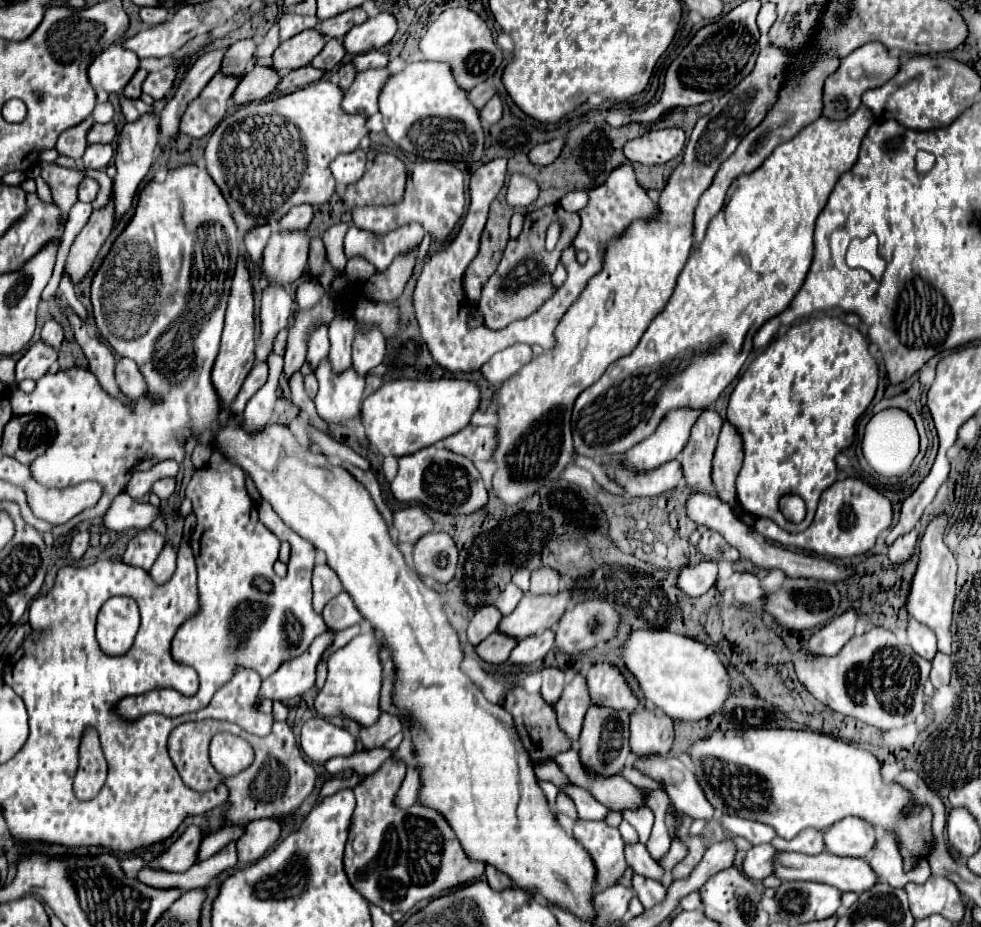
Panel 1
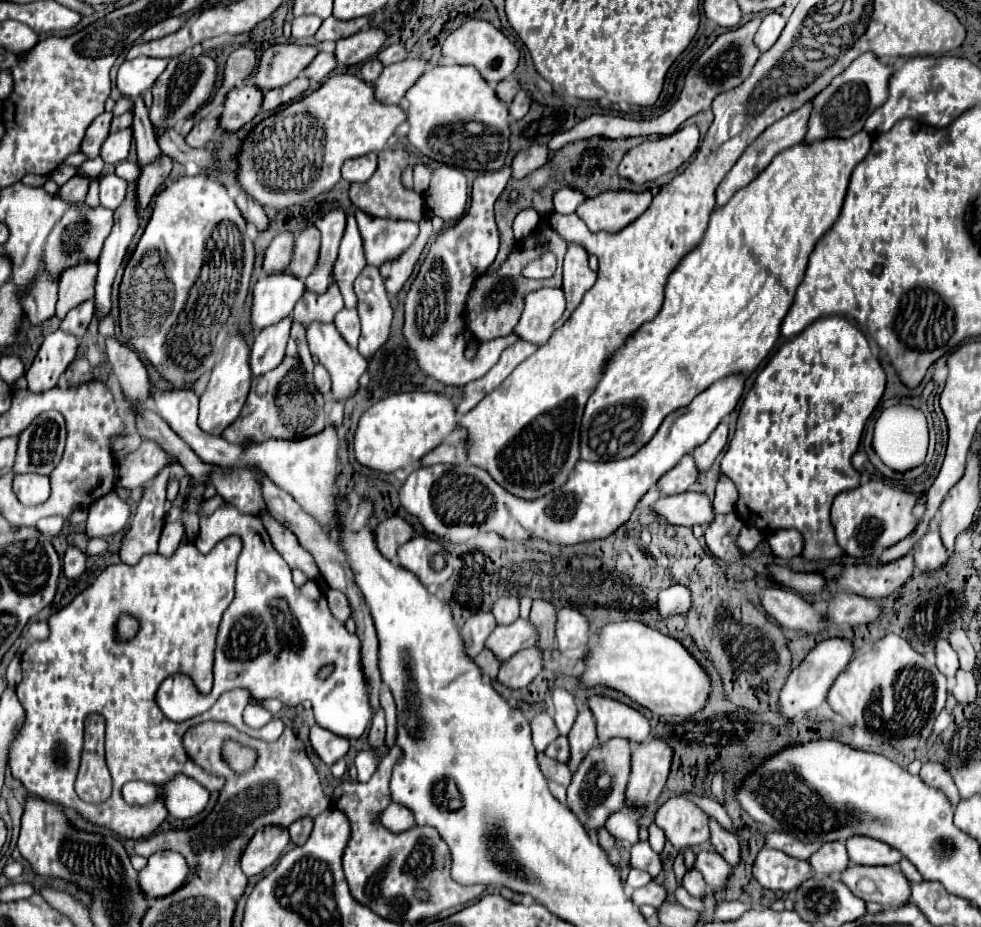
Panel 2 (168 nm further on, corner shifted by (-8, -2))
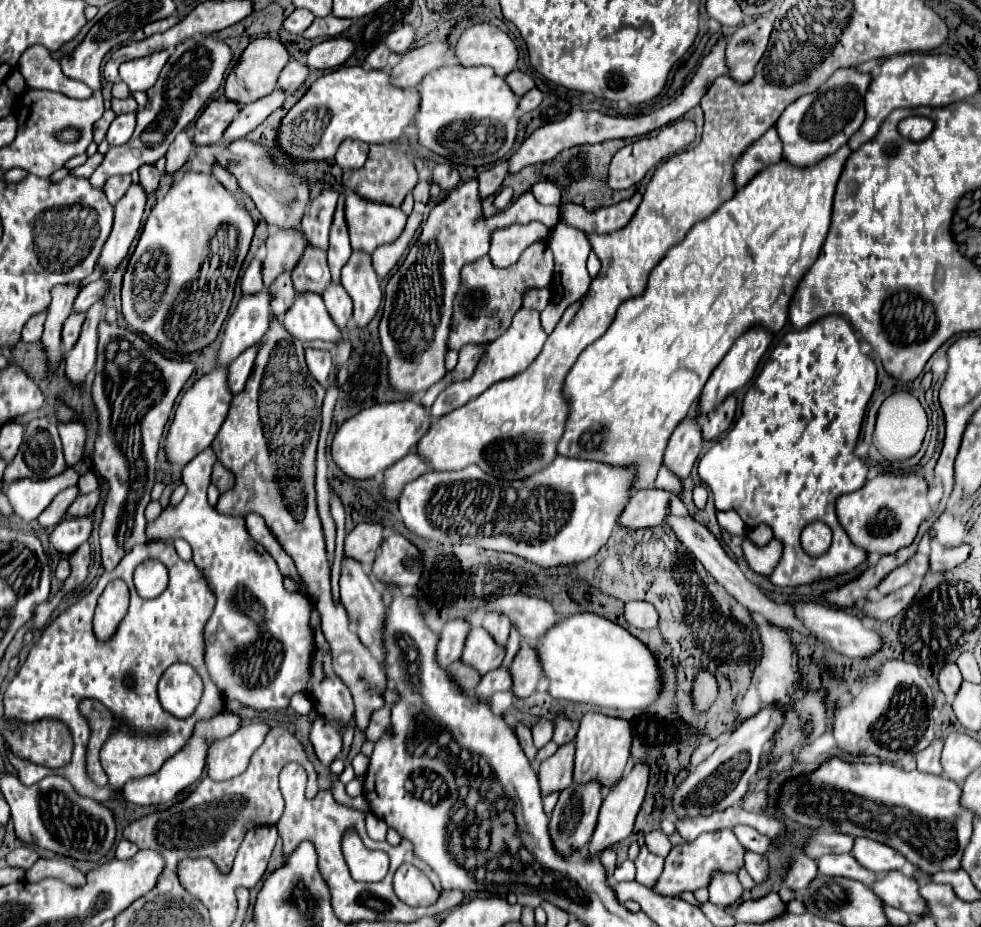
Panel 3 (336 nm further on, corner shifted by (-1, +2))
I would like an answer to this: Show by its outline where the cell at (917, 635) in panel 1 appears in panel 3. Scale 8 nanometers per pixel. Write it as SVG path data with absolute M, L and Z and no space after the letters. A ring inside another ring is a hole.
M945 662L941 666L941 672L939 672L939 686L941 690L945 692L945 696L951 700L955 696L955 692L959 690L959 684L961 684L961 672L957 668L957 664L953 662Z

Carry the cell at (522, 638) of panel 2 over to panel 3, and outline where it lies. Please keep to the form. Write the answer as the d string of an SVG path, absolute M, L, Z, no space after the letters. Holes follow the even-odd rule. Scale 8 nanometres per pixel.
M483 626L471 628L465 650L461 660L473 668L477 668L481 674L487 674L489 670L495 670L503 664L505 658L505 648L491 638L489 632L485 632Z

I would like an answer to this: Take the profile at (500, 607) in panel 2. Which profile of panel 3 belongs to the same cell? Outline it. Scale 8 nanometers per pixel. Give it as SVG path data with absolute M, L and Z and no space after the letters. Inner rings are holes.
M487 612L483 618L483 628L487 632L491 632L491 636L503 646L505 646L507 636L509 636L509 626L511 626L511 620L503 612Z

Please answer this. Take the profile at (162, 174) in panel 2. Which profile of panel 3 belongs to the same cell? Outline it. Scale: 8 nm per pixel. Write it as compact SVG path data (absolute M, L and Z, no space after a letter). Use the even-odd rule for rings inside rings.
M131 184L129 190L125 192L125 196L115 204L115 222L113 222L111 236L109 236L107 244L103 246L95 272L87 280L83 280L83 286L89 284L91 280L99 280L103 268L113 272L113 268L125 258L125 254L141 226L145 202L147 202L147 194L143 192L141 184Z

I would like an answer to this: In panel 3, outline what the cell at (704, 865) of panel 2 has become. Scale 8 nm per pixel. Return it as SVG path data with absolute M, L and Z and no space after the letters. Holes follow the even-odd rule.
M715 872L715 876L709 882L709 902L717 904L717 906L729 906L735 904L741 894L743 894L743 886L739 884L737 876L731 872Z

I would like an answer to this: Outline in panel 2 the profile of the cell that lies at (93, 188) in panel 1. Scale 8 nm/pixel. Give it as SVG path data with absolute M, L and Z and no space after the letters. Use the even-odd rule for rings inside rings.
M106 174L100 180L100 204L106 208L116 210L124 198L126 198L126 190L128 190L128 182L122 180L116 174Z

